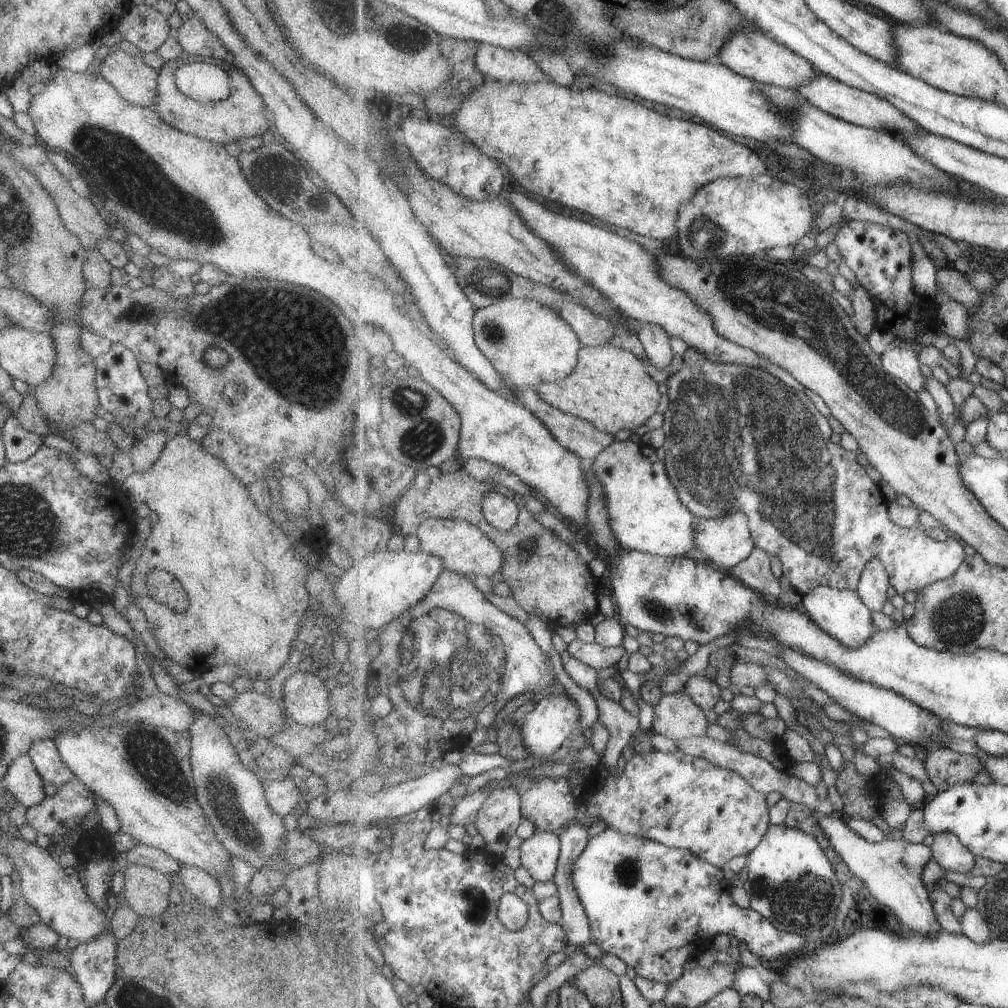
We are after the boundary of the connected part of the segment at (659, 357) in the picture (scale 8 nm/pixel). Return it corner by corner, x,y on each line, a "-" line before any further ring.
643,324
639,339
644,343
648,361
658,370
670,366
675,358
671,336
661,327
655,324

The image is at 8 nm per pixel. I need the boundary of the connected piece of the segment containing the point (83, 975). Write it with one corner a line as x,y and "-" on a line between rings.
109,933
80,943
67,954
70,970
82,989
87,1006
102,1002
116,978
116,939

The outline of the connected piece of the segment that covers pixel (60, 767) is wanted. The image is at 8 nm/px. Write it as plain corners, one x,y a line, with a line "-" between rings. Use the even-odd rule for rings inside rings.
52,739
35,740
26,753
45,783
52,783
55,787
63,785
75,776
71,770
61,761

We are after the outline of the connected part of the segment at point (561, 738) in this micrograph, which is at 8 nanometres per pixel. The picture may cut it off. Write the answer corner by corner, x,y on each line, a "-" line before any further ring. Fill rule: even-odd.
566,694
543,698
535,709
527,714
521,725
522,738
532,757
551,757
559,748
568,744
573,732
578,728
578,705

